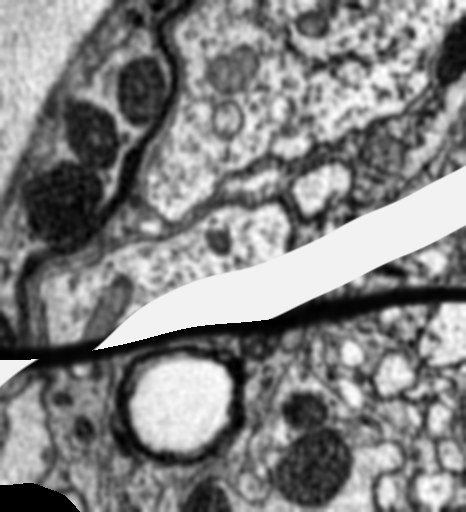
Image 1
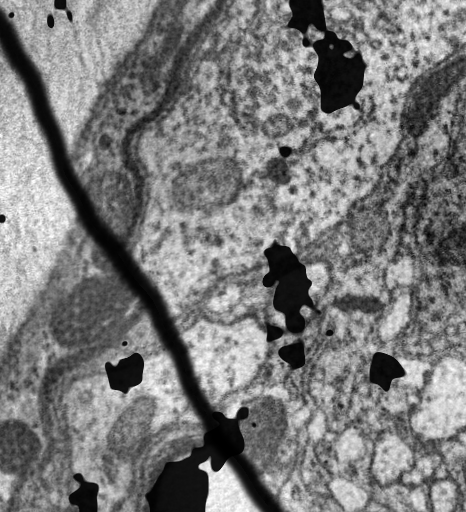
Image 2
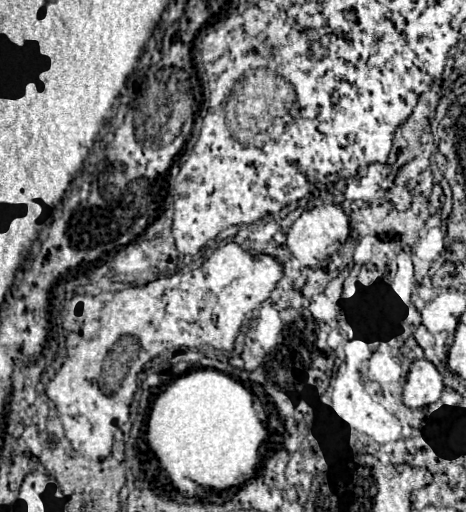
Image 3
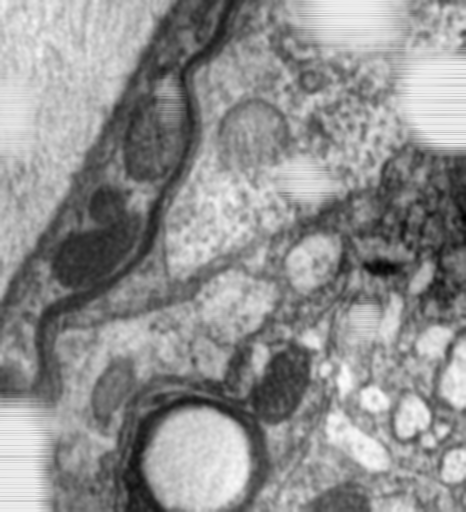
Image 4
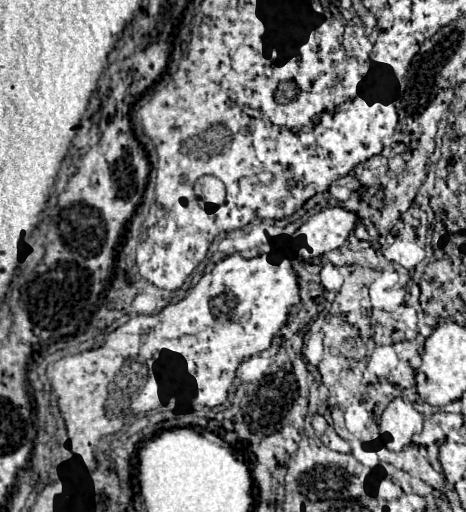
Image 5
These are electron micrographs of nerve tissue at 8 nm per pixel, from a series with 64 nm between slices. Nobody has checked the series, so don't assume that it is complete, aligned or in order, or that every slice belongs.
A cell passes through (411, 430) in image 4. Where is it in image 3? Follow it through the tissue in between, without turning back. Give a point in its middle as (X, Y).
(424, 385)

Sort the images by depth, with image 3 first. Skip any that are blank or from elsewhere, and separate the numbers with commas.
3, 4, 2, 1, 5

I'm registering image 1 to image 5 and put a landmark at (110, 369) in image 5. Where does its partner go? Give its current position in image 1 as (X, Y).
(101, 285)

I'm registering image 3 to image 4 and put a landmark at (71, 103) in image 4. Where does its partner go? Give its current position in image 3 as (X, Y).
(79, 72)

